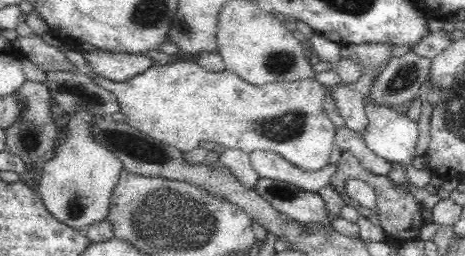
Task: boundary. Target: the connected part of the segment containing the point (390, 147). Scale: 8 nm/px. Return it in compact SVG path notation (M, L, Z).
M369 94L364 98L368 125L361 132L364 143L379 157L385 158L389 163L397 162L406 168L406 174L410 184L417 188L425 188L431 179L430 172L419 172L413 167L413 158L416 158L415 144L417 144L417 123L411 121L404 111L389 109L387 107L375 107L369 101Z

